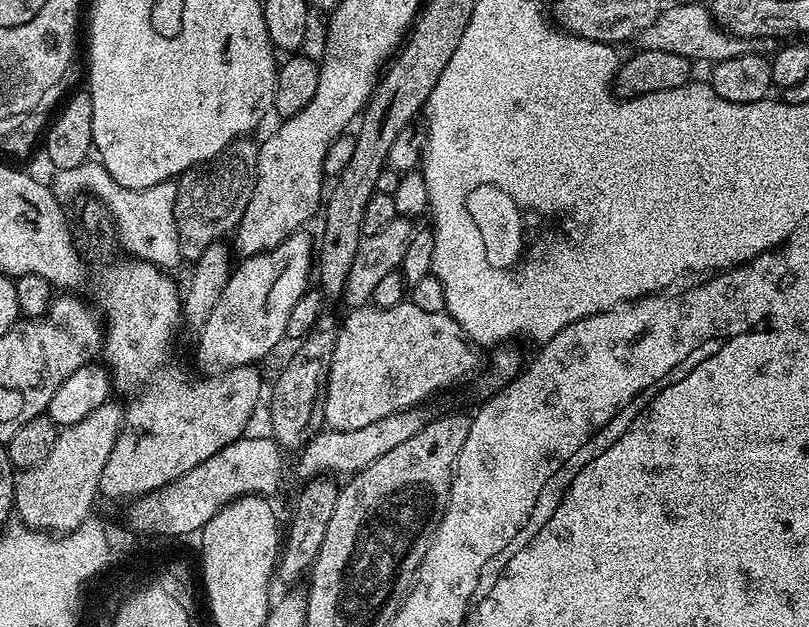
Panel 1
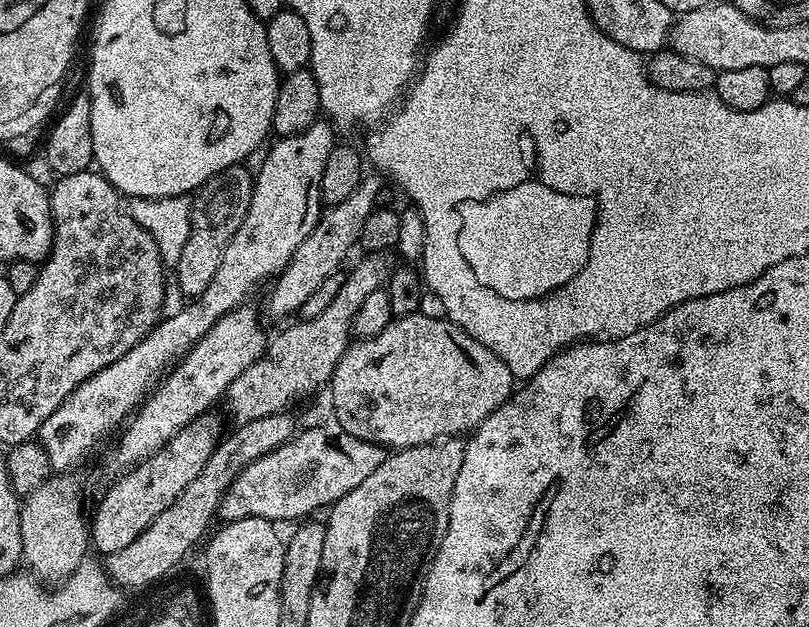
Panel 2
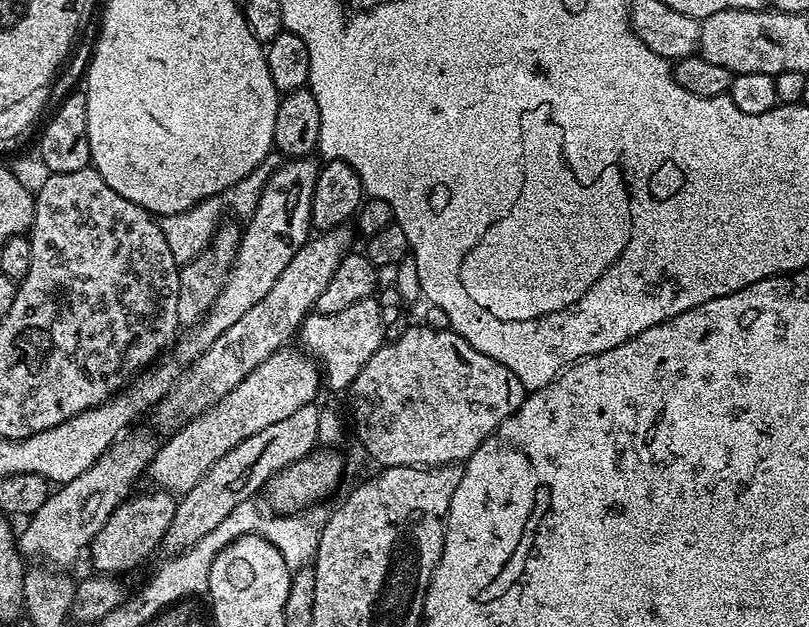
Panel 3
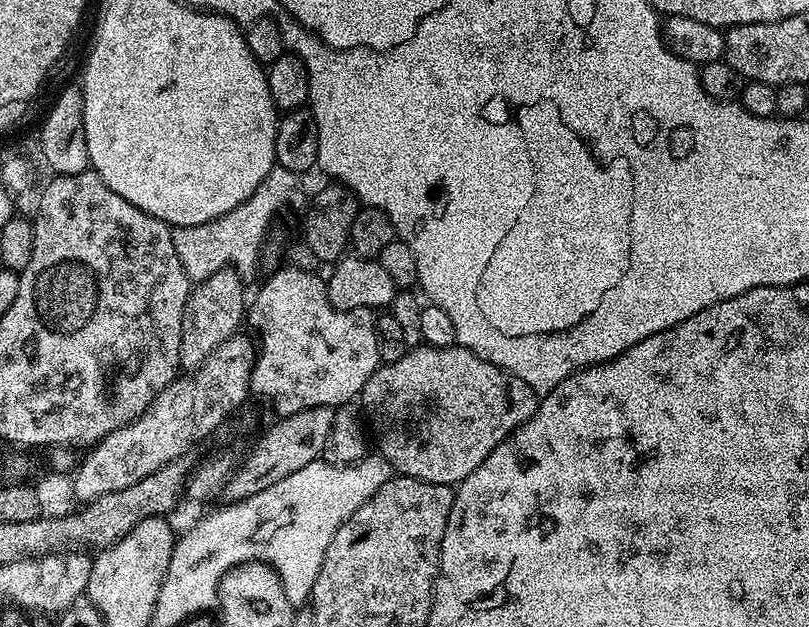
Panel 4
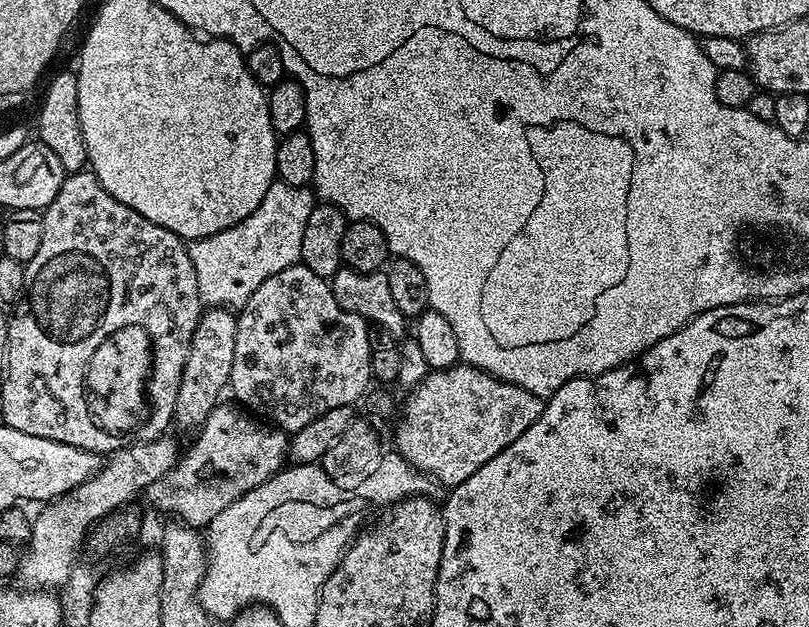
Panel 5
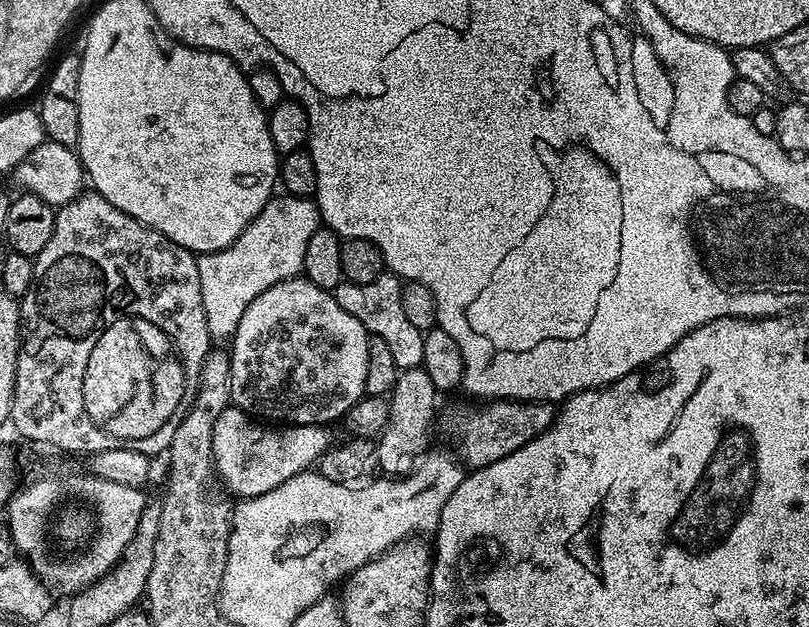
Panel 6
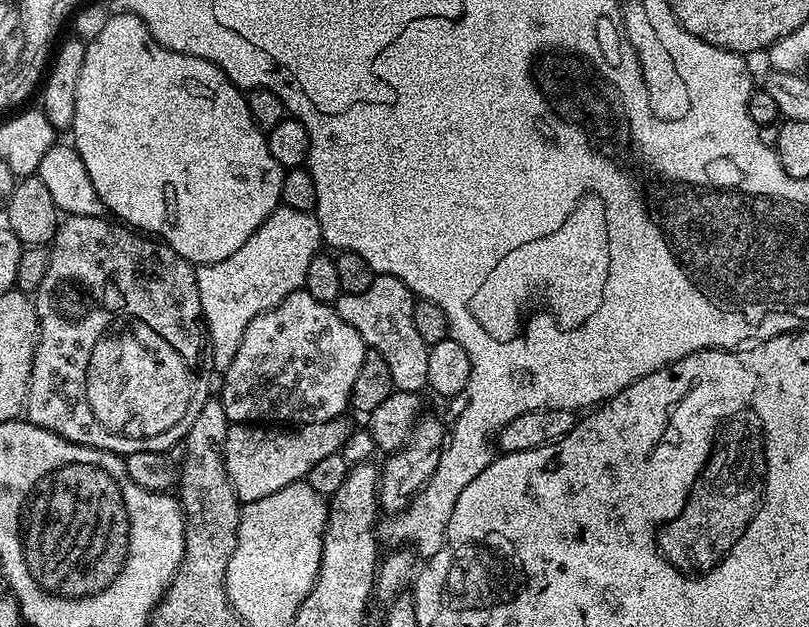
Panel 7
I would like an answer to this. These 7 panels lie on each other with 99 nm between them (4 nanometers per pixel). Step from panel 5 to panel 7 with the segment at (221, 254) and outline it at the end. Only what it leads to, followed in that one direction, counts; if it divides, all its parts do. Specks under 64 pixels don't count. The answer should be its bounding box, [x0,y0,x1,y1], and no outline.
[196,206,321,370]

